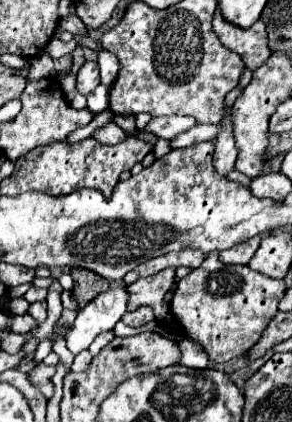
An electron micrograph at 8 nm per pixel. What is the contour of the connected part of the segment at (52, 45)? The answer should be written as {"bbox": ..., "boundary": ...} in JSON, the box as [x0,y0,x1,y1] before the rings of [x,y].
{"bbox":[46,35,78,59],"boundary":[[[74,35],[74,39],[72,39],[72,41],[68,41],[68,43],[62,43],[62,41],[50,41],[50,43],[48,43],[48,47],[46,47],[46,51],[50,53],[50,57],[52,57],[52,59],[56,59],[56,57],[62,57],[62,55],[72,53],[76,45],[78,45],[78,37]]]}

